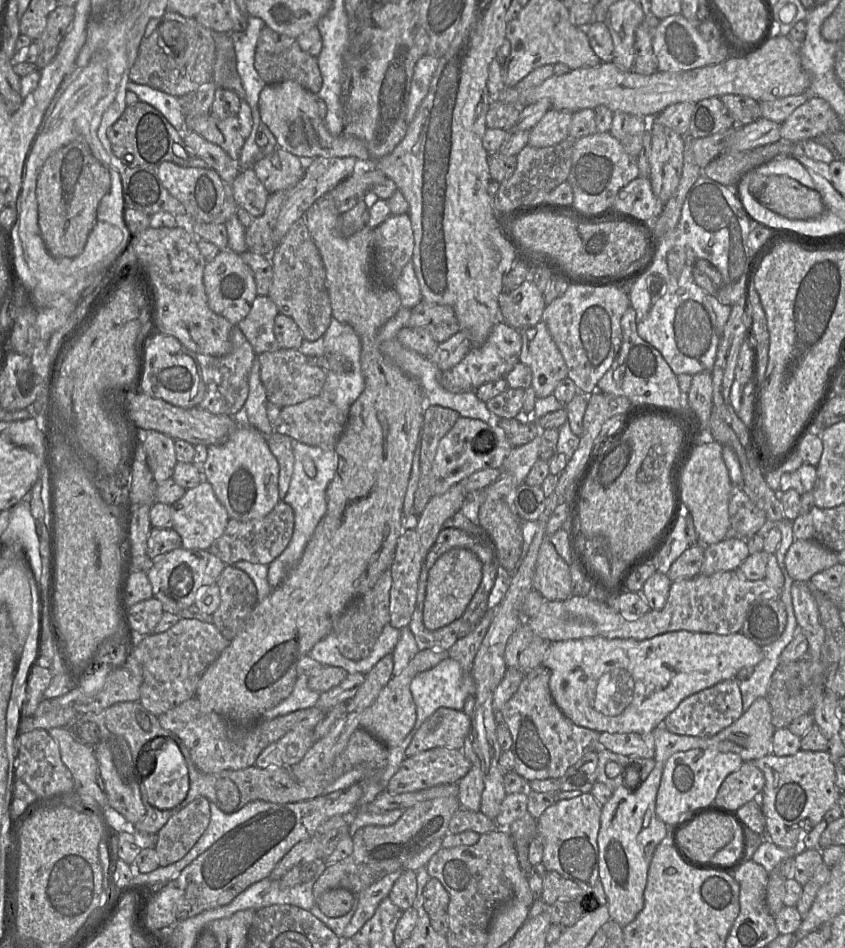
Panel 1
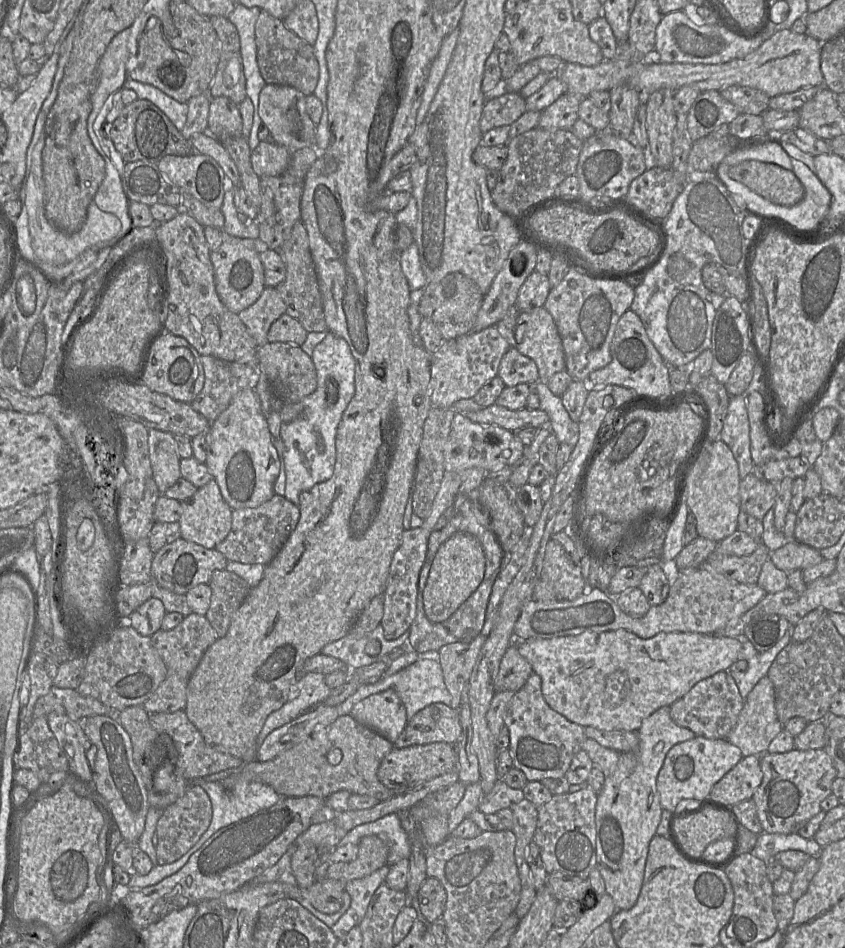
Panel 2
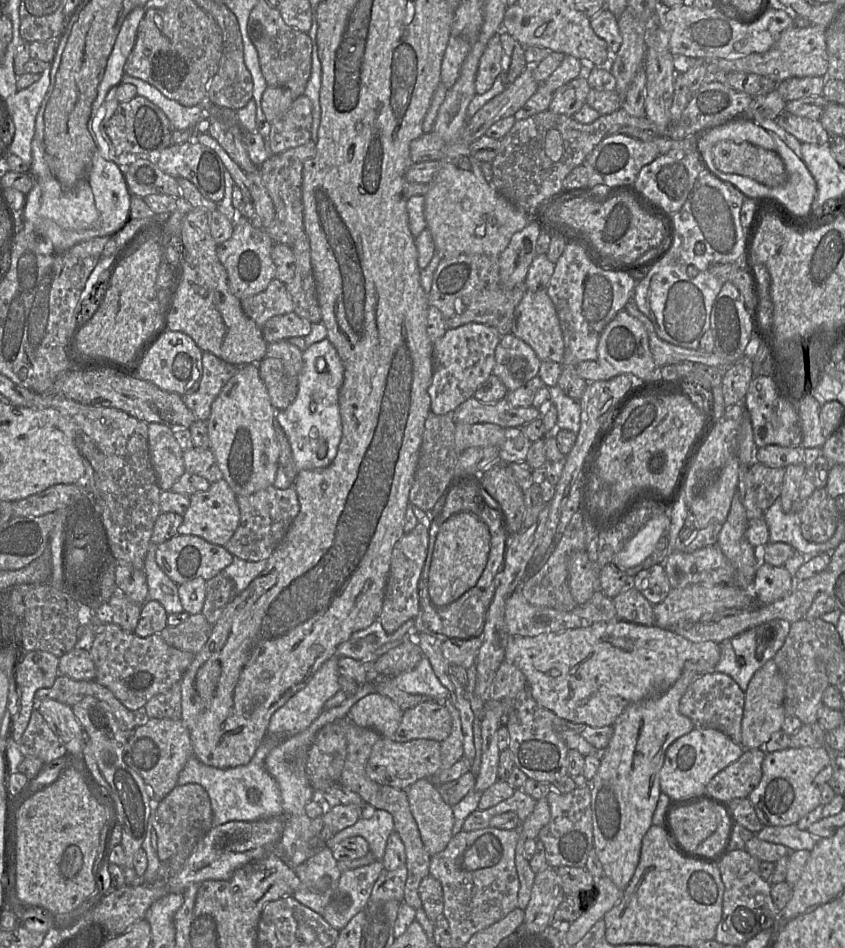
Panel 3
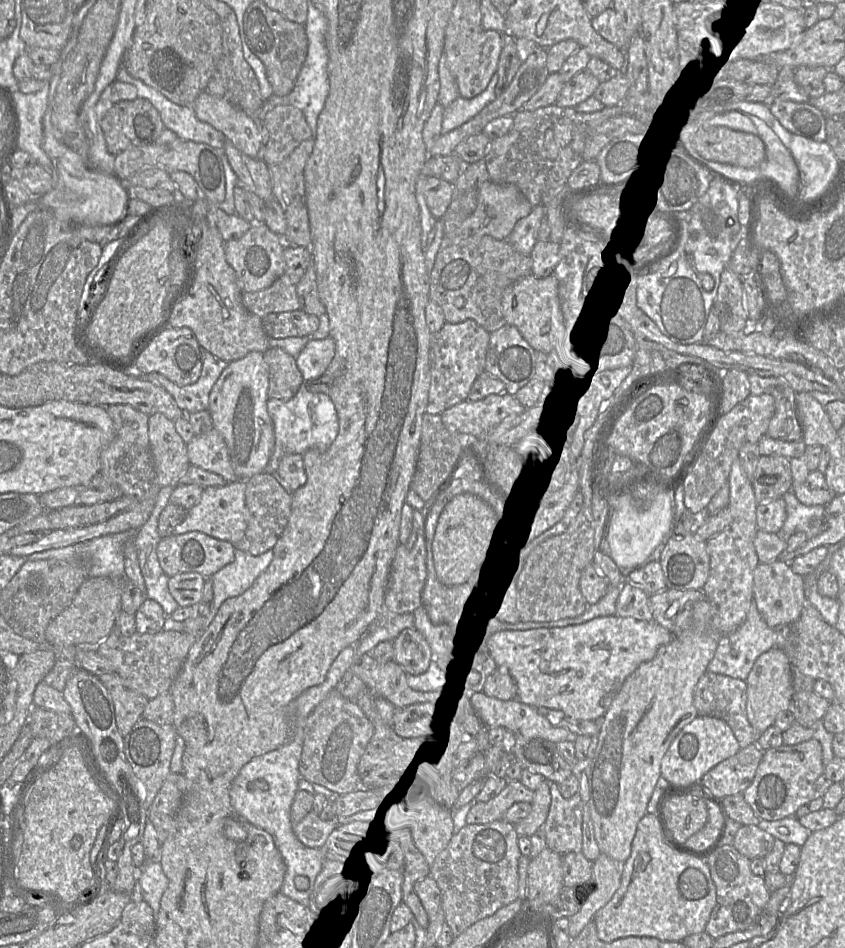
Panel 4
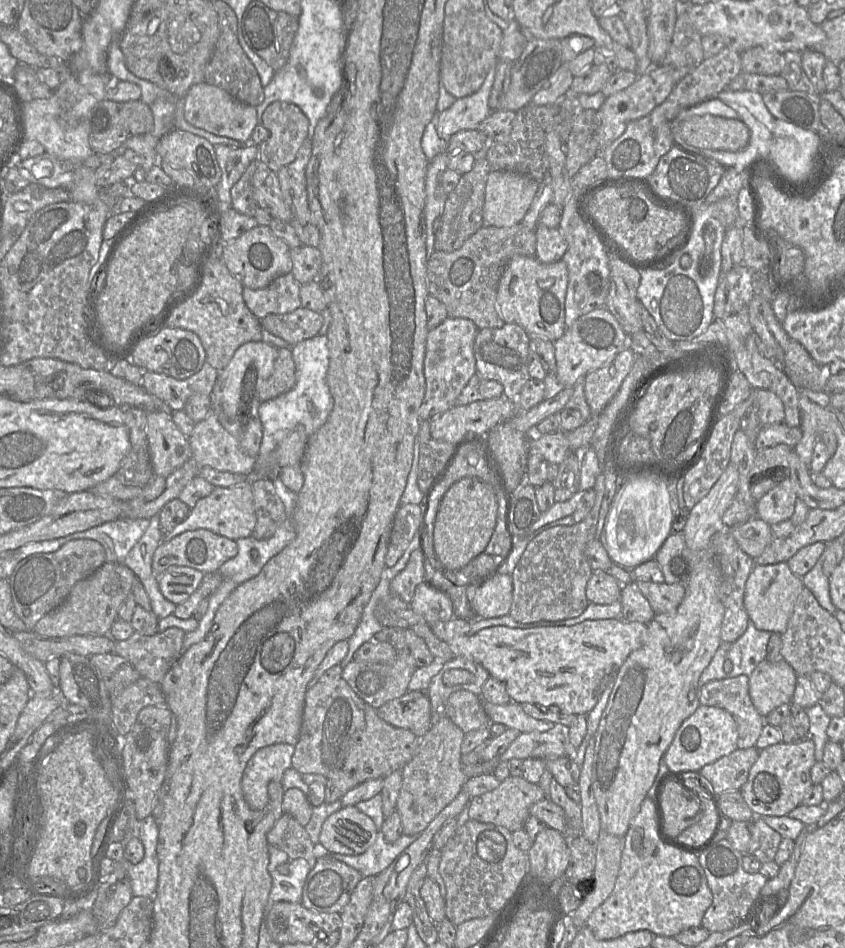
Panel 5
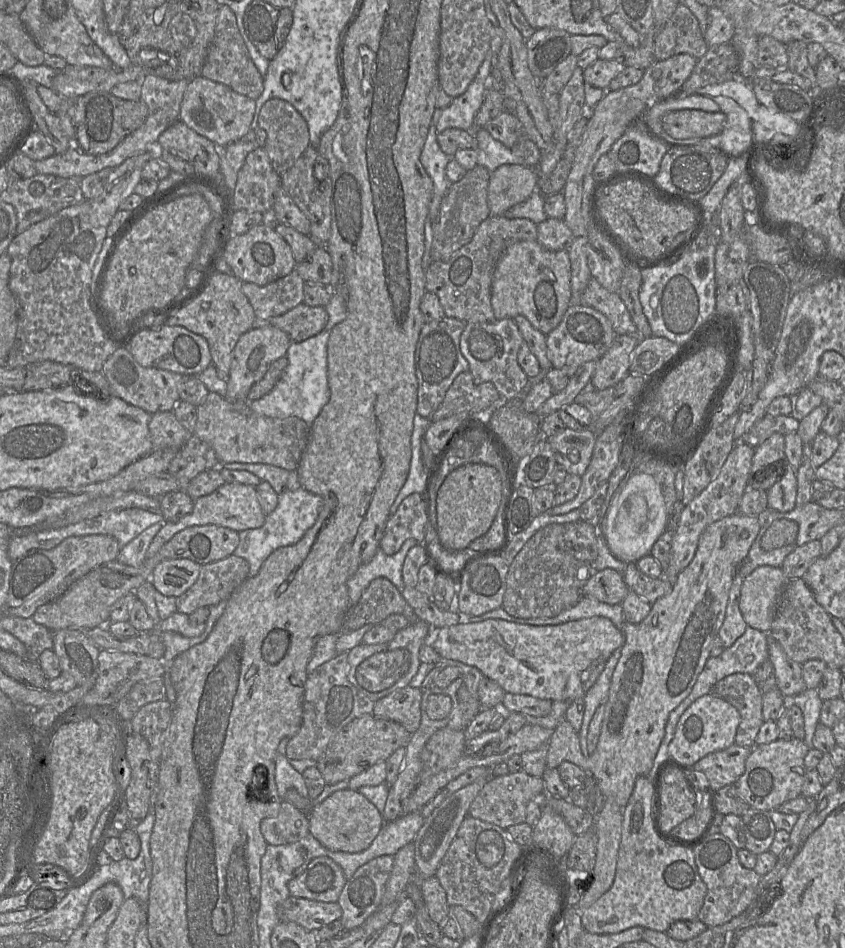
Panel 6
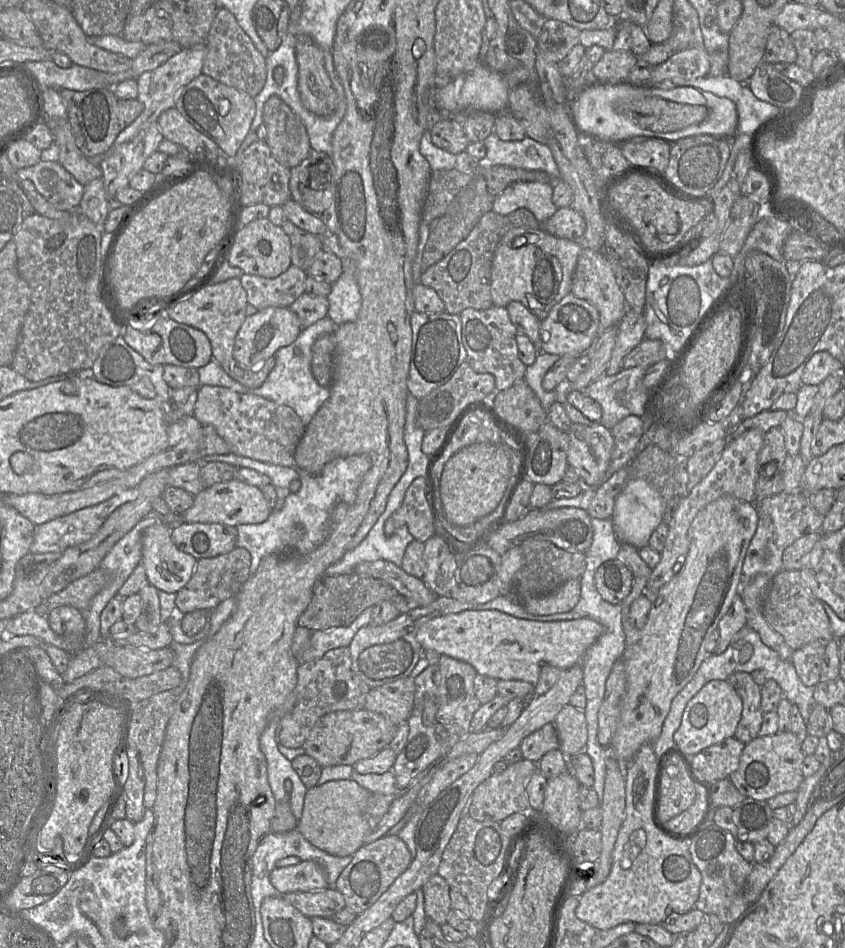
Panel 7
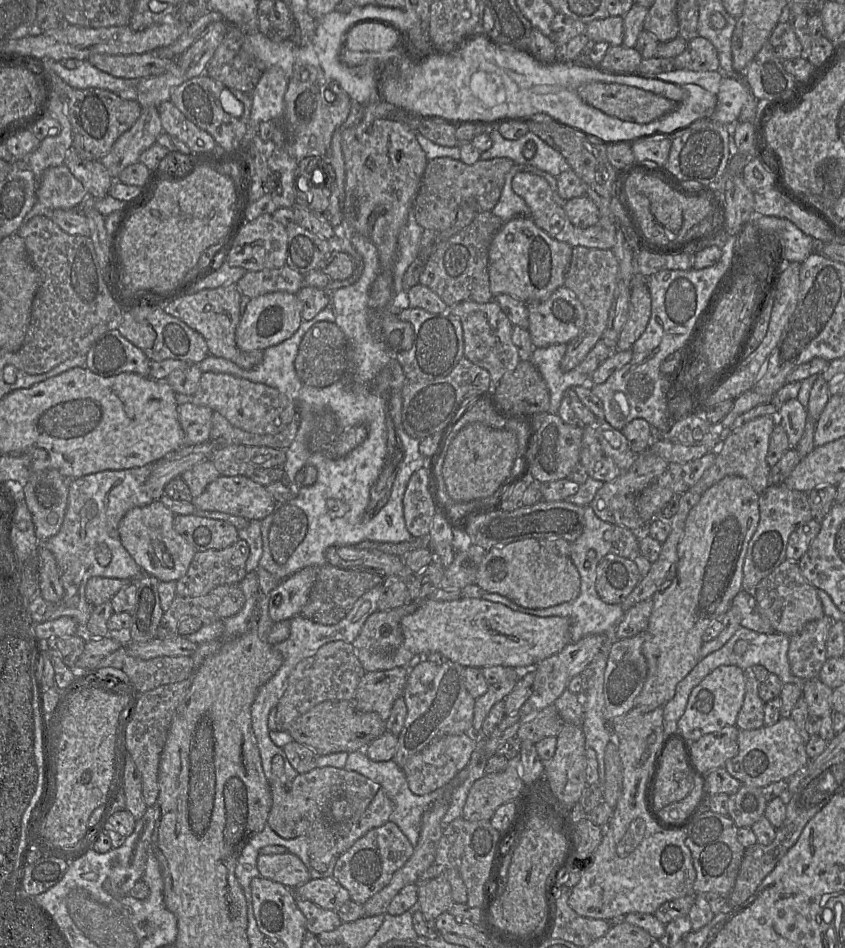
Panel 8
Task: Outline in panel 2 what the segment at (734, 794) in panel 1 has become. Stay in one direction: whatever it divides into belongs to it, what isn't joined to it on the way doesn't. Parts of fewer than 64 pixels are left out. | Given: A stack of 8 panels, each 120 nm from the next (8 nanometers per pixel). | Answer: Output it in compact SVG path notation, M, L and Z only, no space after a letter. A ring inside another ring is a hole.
M743 757L713 786L709 796L715 802L734 806L752 799L762 780L759 757Z

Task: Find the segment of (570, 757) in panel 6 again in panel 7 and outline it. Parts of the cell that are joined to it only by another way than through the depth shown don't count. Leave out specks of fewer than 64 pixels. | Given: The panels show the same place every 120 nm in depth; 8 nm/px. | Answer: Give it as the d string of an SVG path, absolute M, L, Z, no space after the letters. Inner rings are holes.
M567 704L558 713L554 725L559 749L565 757L586 752L587 722L584 711Z

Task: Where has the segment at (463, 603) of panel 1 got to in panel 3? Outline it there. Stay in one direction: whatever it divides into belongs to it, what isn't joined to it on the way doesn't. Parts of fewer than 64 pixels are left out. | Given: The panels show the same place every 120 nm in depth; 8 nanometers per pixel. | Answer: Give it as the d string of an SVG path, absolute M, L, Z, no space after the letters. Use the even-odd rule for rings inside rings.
M470 512L451 515L440 526L428 578L428 593L436 606L446 606L476 586L487 564L490 551L490 533L487 525Z

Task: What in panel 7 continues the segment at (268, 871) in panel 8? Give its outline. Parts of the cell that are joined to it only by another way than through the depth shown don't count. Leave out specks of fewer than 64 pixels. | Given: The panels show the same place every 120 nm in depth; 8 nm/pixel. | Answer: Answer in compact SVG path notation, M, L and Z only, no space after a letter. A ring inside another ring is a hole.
M314 861L276 867L270 872L269 878L281 895L318 891L329 887L324 869Z

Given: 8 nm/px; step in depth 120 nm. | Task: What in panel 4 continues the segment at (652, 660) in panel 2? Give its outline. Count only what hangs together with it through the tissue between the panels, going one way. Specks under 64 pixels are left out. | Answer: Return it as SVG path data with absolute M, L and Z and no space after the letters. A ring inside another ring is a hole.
M611 615L560 628L505 629L489 638L488 648L497 668L507 671L514 679L517 699L521 703L534 708L561 710L574 719L595 721L604 717L627 677L641 664L652 660L658 649L673 638L668 629L655 621Z

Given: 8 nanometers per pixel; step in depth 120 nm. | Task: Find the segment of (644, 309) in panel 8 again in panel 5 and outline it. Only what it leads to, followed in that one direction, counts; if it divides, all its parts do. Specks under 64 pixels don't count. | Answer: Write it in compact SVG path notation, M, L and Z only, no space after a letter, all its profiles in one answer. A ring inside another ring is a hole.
M627 347L607 366L586 374L584 394L591 416L599 416L620 389L634 364L634 352Z

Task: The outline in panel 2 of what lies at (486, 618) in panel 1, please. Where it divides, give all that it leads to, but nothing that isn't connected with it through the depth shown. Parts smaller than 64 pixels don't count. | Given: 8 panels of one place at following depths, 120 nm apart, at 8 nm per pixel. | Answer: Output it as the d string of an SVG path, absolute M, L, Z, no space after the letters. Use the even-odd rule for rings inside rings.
M480 633L471 641L458 641L442 646L437 659L441 665L445 685L451 694L450 707L459 710L461 706L461 692L469 682L480 650L488 635Z

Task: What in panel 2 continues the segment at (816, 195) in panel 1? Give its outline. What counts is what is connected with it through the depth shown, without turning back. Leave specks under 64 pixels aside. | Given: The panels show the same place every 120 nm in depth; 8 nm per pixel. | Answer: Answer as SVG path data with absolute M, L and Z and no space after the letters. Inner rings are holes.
M777 140L744 142L718 165L716 172L722 177L729 176L744 184L768 201L781 206L794 206L805 195L805 189L793 172L791 157Z

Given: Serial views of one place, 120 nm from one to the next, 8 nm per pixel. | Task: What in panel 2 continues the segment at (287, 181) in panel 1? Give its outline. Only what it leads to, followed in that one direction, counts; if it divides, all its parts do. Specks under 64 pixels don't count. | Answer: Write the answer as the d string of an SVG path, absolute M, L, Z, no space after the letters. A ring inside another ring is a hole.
M259 142L251 151L251 165L259 177L278 176L287 170L291 154L285 147L276 143Z

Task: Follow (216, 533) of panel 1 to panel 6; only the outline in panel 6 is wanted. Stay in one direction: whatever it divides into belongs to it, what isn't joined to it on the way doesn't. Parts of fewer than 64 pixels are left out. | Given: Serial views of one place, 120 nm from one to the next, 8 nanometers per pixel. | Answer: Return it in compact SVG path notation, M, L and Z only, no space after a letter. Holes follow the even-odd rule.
M224 483L214 492L195 500L190 514L174 523L164 522L147 549L146 559L155 556L175 534L187 527L212 524L240 532L247 529L260 528L265 520L266 515L262 511L254 486L240 483Z

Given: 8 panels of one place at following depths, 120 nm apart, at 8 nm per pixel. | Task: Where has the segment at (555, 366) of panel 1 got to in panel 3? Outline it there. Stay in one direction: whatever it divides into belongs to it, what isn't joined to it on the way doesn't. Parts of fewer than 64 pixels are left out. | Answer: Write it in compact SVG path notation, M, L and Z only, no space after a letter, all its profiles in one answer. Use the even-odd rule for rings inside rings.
M547 290L526 291L514 312L512 333L527 343L541 361L554 361L562 364L564 360L564 340L555 306Z

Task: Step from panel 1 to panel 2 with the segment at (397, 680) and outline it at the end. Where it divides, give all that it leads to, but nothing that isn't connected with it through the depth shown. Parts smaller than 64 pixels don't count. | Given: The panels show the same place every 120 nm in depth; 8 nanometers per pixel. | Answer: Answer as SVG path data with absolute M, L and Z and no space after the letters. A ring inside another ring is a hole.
M393 689L375 693L356 703L351 716L395 743L408 720L406 709Z

